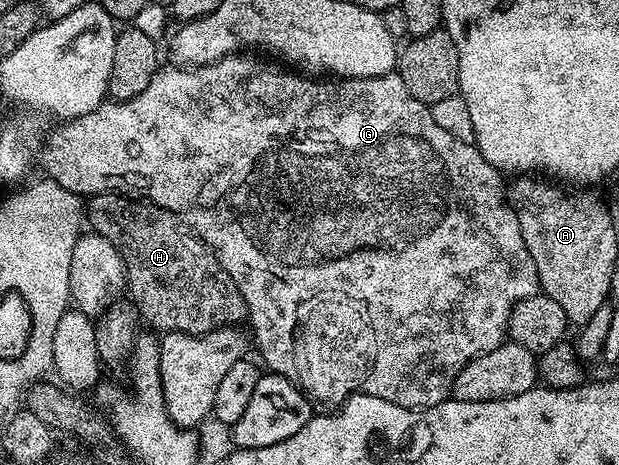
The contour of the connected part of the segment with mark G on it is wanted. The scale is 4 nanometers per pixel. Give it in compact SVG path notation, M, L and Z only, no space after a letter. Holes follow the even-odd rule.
M253 54L226 55L203 67L163 66L152 81L148 81L144 93L136 93L131 99L104 101L92 113L55 126L58 128L51 133L46 148L40 151L40 163L42 159L42 167L46 170L43 172L79 197L129 193L180 216L213 251L228 277L236 281L236 289L240 289L246 302L248 324L254 330L254 339L262 354L261 362L266 362L273 374L289 379L315 404L323 403L326 406L323 408L338 409L352 395L378 393L378 397L392 401L392 405L411 409L440 405L451 398L456 377L468 361L507 342L514 306L540 291L536 261L532 261L532 253L528 253L528 245L524 245L524 233L520 233L520 221L510 206L504 183L502 187L503 172L497 171L474 143L456 141L456 137L436 125L429 106L412 97L408 85L404 85L396 73L363 79L338 77L333 81L315 81L277 62L265 63L250 55ZM390 303L394 305L392 319L378 325L374 317L382 315L374 313L390 311Z

